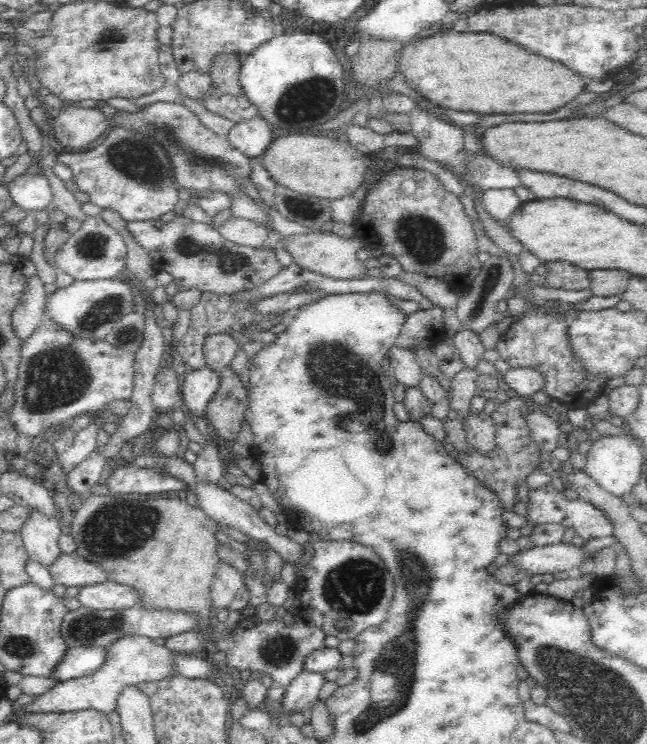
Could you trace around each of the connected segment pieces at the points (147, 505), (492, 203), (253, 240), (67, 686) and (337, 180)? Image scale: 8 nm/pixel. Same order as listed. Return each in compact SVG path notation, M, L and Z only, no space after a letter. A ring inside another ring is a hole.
M136 493L122 496L91 494L82 499L82 506L72 522L70 536L80 544L78 552L84 558L98 562L113 573L112 582L140 588L146 595L146 606L200 611L202 617L208 619L214 574L220 558L218 532L221 530L218 522L208 518L198 506L188 504L180 495L152 498Z
M488 189L480 192L484 212L492 222L510 230L512 216L526 203L520 199L514 189Z
M230 215L218 224L219 233L230 242L242 246L262 246L267 241L269 227L258 221L240 215Z
M124 633L115 636L107 644L107 656L104 666L101 666L94 674L82 678L72 678L58 684L50 692L37 697L35 702L25 706L26 712L58 712L58 711L78 711L95 710L110 716L114 712L115 696L123 687L123 684L136 685L139 682L153 681L169 673L169 664L178 661L178 671L184 674L198 675L198 677L212 676L213 670L206 660L197 655L172 655L172 652L156 643L156 639L148 635L138 633Z
M290 134L274 139L260 156L274 182L284 184L302 194L324 200L352 196L363 186L367 174L367 161L348 141L334 140L316 134Z

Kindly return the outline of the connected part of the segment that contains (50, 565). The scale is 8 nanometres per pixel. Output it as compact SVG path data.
M37 512L21 530L24 546L32 562L44 566L48 571L54 569L58 558L62 558L62 554L65 554L60 549L60 536L64 532L65 529L59 521Z

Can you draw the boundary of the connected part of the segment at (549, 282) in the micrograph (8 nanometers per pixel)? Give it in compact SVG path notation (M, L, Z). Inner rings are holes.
M546 259L544 262L544 286L560 290L584 290L590 288L589 270L564 261L564 259Z

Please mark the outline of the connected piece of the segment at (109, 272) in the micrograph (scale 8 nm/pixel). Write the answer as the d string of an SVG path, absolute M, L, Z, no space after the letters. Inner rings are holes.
M85 214L81 218L80 228L67 238L52 258L53 265L60 272L72 276L74 280L89 281L97 278L110 278L122 274L126 267L129 249L120 231L106 222L101 214Z

